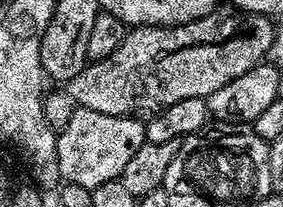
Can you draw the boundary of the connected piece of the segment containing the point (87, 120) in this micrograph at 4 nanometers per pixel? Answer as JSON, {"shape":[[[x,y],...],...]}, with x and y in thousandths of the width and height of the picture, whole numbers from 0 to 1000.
{"shape":[[[265,522],[237,614],[201,657],[198,758],[216,870],[322,923],[360,884],[428,860],[516,686],[519,609],[491,570],[364,556],[360,541]]]}

